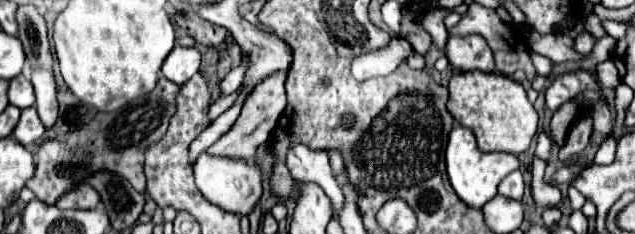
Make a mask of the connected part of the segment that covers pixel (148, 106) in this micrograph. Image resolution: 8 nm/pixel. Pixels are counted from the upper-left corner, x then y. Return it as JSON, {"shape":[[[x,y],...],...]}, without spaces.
{"shape":[[[159,76],[157,86],[149,96],[141,96],[139,100],[133,100],[133,104],[127,104],[127,108],[115,112],[99,112],[87,126],[73,130],[67,138],[45,140],[35,154],[37,170],[27,182],[27,188],[31,188],[41,202],[55,204],[59,196],[83,182],[91,172],[109,170],[127,178],[137,192],[145,192],[145,150],[159,142],[167,132],[169,120],[175,114],[177,94],[179,86],[165,76]]]}

